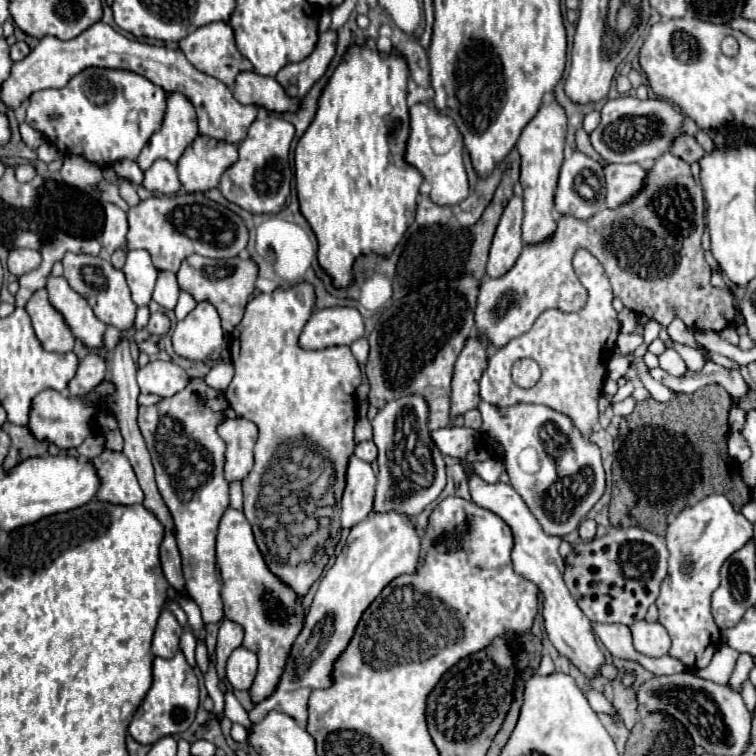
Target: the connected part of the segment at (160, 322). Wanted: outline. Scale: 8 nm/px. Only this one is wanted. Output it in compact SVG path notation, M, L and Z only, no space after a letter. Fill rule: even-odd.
M151 313L151 319L147 323L147 331L151 335L165 335L169 331L169 319L165 313Z

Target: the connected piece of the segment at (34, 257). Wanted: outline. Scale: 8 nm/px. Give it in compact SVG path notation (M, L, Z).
M21 249L21 253L11 253L9 255L9 271L17 277L37 269L41 265L41 253L35 249Z

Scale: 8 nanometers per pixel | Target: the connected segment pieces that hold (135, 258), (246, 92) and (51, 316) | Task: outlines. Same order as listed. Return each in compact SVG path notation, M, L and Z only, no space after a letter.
M137 249L125 251L123 273L127 277L133 301L141 307L141 305L149 305L159 271L153 267L149 255L139 255L139 253L141 251Z
M241 71L235 77L233 95L237 101L245 105L257 103L275 113L295 111L299 107L299 101L291 99L273 77L263 77L263 75L257 75L255 71Z
M47 289L35 291L25 309L33 321L37 339L47 351L57 351L57 353L73 351L75 335L71 333L63 315L51 305L47 297Z

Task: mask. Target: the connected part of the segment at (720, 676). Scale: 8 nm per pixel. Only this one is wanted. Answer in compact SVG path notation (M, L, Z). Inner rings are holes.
M723 645L723 647L717 649L717 653L715 653L713 661L709 663L709 667L697 671L697 677L713 681L717 685L725 685L729 681L729 675L731 675L731 671L735 667L737 657L739 657L739 653L735 649Z

